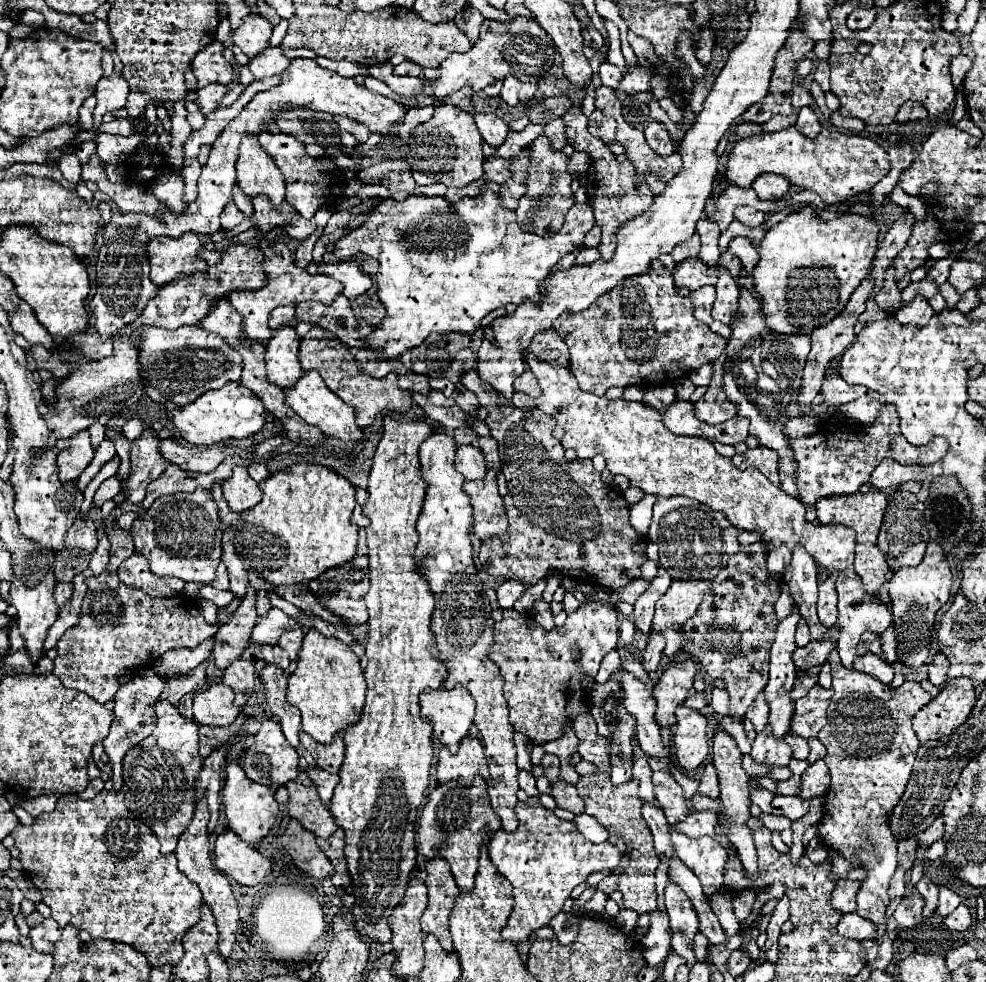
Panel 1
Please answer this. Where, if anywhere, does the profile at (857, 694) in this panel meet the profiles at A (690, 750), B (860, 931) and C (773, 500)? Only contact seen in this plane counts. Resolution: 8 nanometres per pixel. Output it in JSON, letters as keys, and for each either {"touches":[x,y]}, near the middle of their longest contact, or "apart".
{"A":"apart","B":{"touches":[869,920]},"C":{"touches":[840,660]}}

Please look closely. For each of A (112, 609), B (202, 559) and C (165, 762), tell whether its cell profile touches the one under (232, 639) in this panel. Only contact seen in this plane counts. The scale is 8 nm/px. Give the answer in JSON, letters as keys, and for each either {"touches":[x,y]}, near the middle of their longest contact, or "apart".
{"A":{"touches":[228,618]},"B":"apart","C":"apart"}

